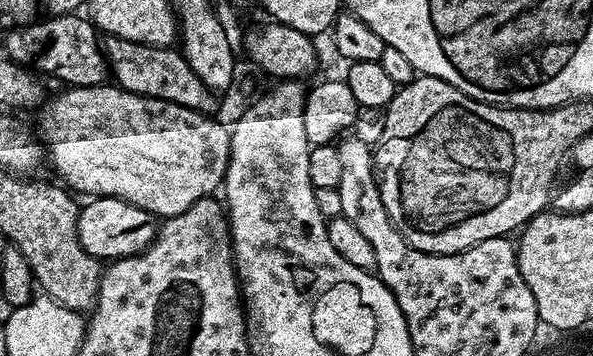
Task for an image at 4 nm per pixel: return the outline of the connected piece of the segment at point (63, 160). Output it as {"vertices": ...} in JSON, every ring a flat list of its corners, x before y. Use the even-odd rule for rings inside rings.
{"vertices":[[114,83,70,87,62,92,66,93,59,97,51,96,41,106,40,140,48,165,62,176,61,184,75,194,90,193,86,195,91,198,124,199,154,217,165,219,188,211,192,203,205,197,214,197,217,189,219,192,223,188,230,162,231,130,213,121,213,116,199,113,197,109,180,107,180,103,129,93]]}

